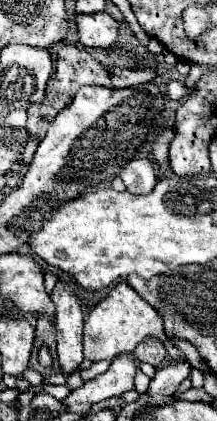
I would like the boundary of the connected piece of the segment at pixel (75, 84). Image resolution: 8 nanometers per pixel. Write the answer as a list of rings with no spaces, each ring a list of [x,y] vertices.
[[[64,45],[58,53],[58,59],[56,59],[56,71],[46,87],[46,99],[42,103],[34,103],[28,107],[28,125],[26,125],[26,131],[30,137],[36,137],[38,141],[42,141],[44,137],[44,131],[42,125],[50,123],[64,107],[68,107],[74,99],[74,95],[78,93],[80,87],[84,85],[100,85],[100,87],[112,87],[112,81],[110,81],[110,73],[108,69],[96,61],[84,47],[78,47],[78,45]]]

